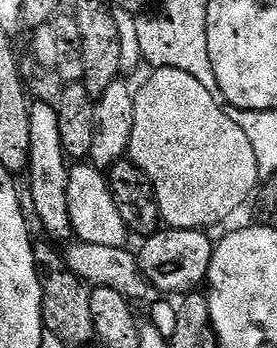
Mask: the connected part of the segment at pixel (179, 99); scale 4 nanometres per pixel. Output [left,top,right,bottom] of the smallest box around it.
[128,68,260,230]

